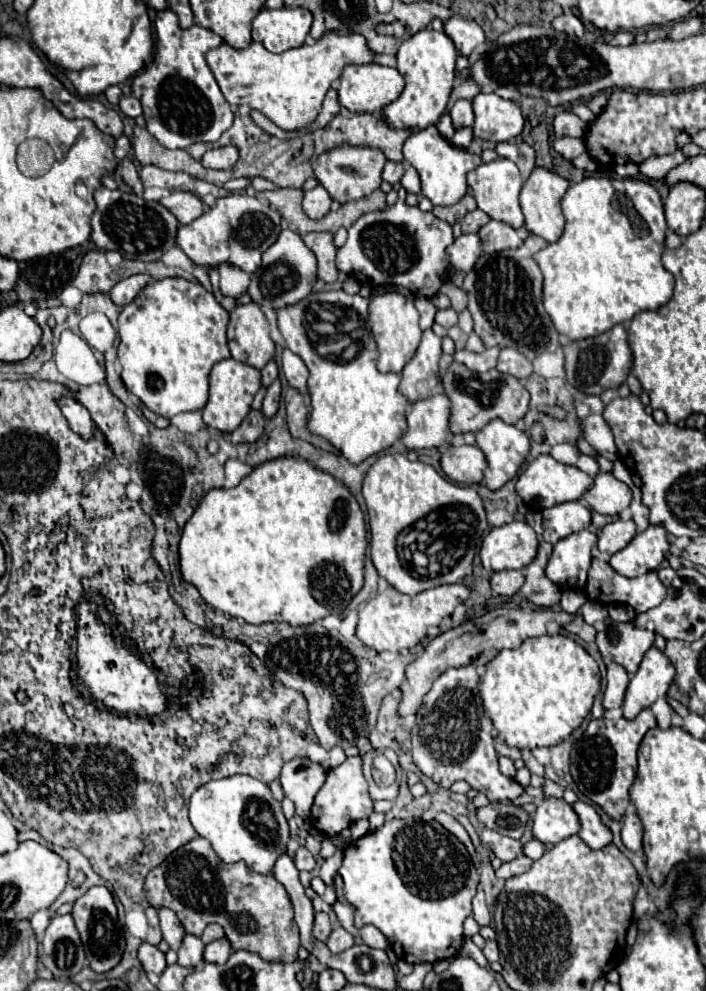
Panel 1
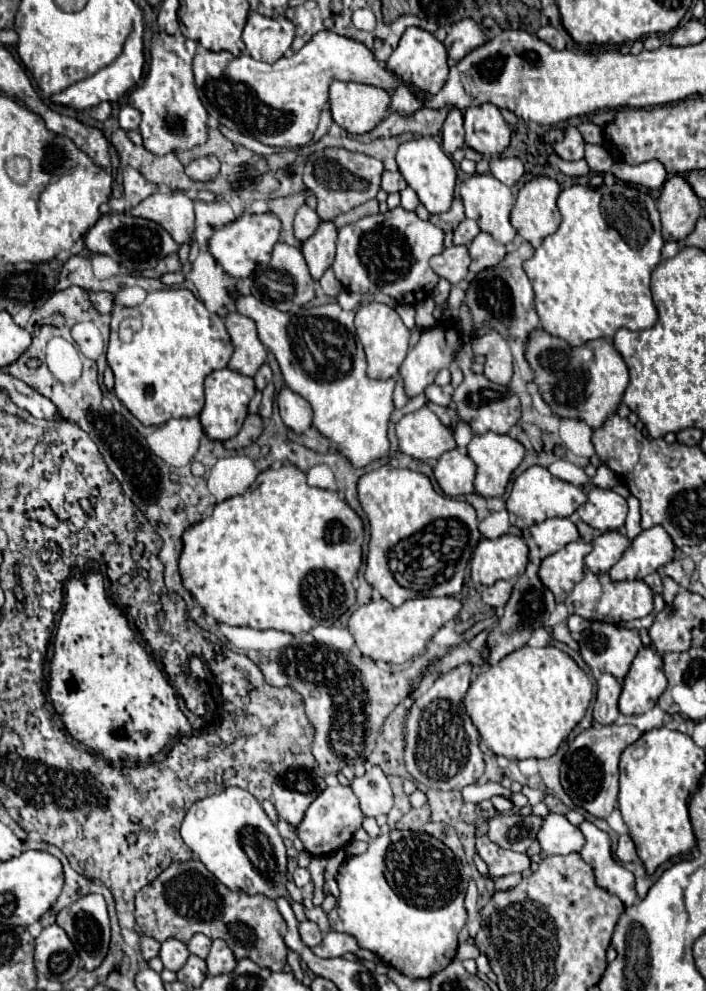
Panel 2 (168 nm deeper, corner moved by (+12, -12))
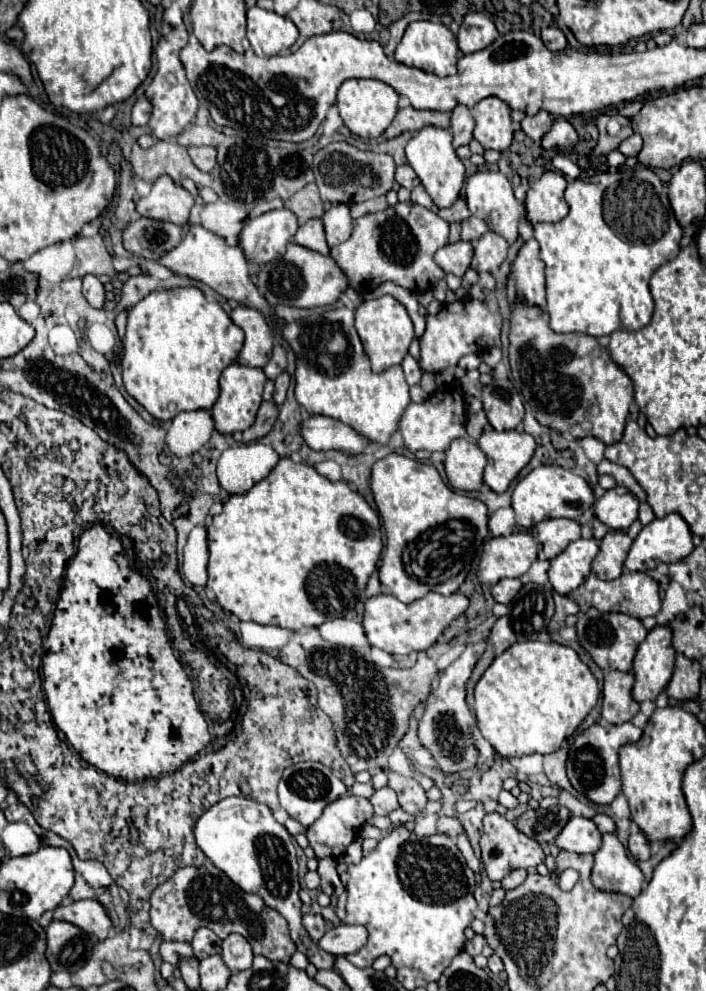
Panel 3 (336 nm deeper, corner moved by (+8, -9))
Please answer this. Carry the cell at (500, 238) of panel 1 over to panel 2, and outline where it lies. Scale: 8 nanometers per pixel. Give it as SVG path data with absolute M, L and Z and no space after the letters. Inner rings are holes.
M479 233L479 237L475 237L475 241L469 245L469 253L471 253L469 271L479 273L487 267L497 265L507 255L507 247L495 241L489 233Z

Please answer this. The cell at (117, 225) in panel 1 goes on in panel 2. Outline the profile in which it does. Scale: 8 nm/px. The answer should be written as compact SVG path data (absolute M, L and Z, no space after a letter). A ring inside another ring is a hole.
M101 215L101 219L87 231L85 245L93 253L103 253L113 257L117 263L121 263L127 269L155 269L161 259L175 253L179 245L173 241L173 237L157 223L149 219L139 219L133 215Z

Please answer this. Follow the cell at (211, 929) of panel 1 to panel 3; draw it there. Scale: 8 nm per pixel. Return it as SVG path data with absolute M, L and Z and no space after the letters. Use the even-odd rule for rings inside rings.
M199 928L195 932L195 936L193 936L191 946L193 946L193 954L199 960L203 960L207 956L219 954L219 950L221 950L221 938L213 930L209 930L209 928Z

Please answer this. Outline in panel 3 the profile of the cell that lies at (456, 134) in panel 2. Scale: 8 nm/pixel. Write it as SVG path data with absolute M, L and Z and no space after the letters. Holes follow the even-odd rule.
M455 106L451 112L451 134L453 134L453 146L467 146L473 140L473 116L467 106Z

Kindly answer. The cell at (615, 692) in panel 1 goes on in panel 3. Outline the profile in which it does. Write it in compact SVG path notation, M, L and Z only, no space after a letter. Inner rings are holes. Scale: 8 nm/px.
M607 672L603 684L603 702L601 702L601 716L609 724L629 722L637 712L639 704L631 696L633 688L633 674L631 672Z

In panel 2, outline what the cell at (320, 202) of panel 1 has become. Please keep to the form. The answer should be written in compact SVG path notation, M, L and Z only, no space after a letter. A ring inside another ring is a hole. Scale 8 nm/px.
M303 205L295 217L295 239L297 241L307 241L319 227L321 219L315 213L315 209Z

